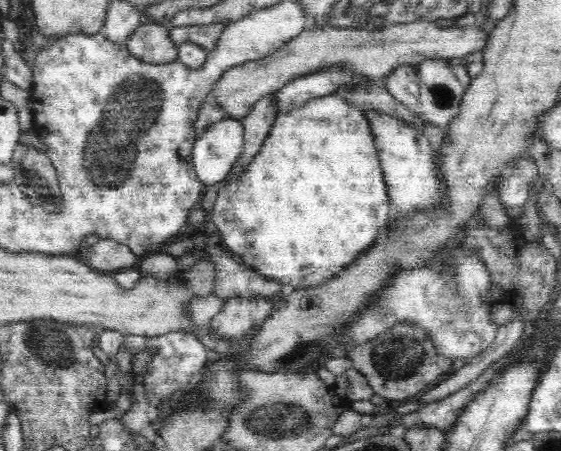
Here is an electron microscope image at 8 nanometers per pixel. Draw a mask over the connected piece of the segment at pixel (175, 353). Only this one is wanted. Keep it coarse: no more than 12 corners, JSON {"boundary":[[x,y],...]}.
{"boundary":[[195,333],[126,335],[132,358],[155,350],[140,391],[152,406],[173,398],[207,362]]}

